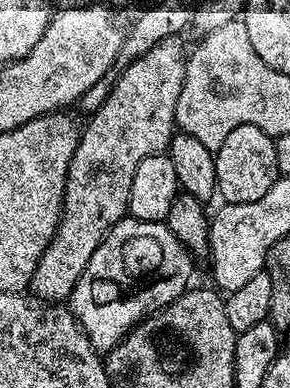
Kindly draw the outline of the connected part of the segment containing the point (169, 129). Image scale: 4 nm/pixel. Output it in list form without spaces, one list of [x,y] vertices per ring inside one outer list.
[[[174,37],[160,41],[150,52],[144,53],[138,60],[131,61],[126,67],[120,68],[121,76],[112,80],[110,95],[103,102],[101,108],[88,116],[89,124],[84,124],[83,130],[80,132],[77,140],[77,148],[69,162],[69,171],[67,172],[67,181],[65,182],[65,200],[63,201],[63,209],[61,210],[61,220],[57,226],[57,231],[53,234],[53,240],[47,245],[47,249],[43,253],[43,257],[39,257],[39,265],[35,265],[35,273],[31,284],[31,291],[36,298],[44,299],[46,303],[61,303],[68,300],[73,294],[75,285],[79,281],[79,277],[83,277],[83,269],[87,269],[87,261],[91,261],[91,256],[95,254],[95,249],[99,249],[99,245],[103,241],[103,237],[107,237],[107,233],[119,222],[120,219],[129,215],[129,198],[131,197],[131,180],[135,178],[135,169],[139,169],[139,161],[143,161],[143,157],[148,155],[160,155],[168,148],[175,134],[175,105],[179,105],[179,93],[183,93],[183,81],[185,80],[185,60],[187,58],[186,48],[181,48],[181,39]]]

